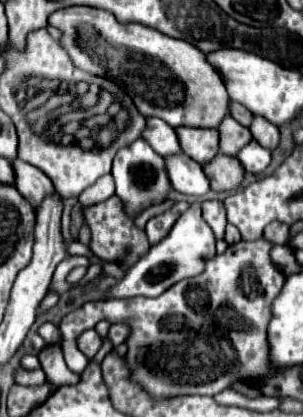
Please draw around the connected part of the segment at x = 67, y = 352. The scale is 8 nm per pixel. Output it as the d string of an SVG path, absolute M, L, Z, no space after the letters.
M258 239L258 241L240 241L236 245L228 245L230 251L226 251L224 255L216 255L214 259L210 259L206 263L206 271L198 277L192 279L182 279L176 285L172 285L168 291L164 291L162 295L150 299L150 297L130 297L130 299L106 299L106 301L86 301L82 307L70 311L62 321L60 321L59 330L61 332L61 347L66 359L66 365L74 371L74 373L82 373L84 367L88 365L88 359L84 353L80 353L76 346L76 340L80 333L92 328L92 323L98 323L100 319L108 319L110 323L128 323L132 327L132 333L126 341L128 345L128 353L126 353L126 363L132 371L132 379L138 381L150 395L154 397L176 397L176 395L216 395L224 389L230 389L232 383L236 383L236 379L240 379L240 383L260 383L260 379L264 379L264 375L268 375L268 319L272 319L272 301L276 299L276 295L280 295L282 285L286 281L286 277L282 275L280 269L276 269L276 265L270 261L270 249L272 245L266 239Z

